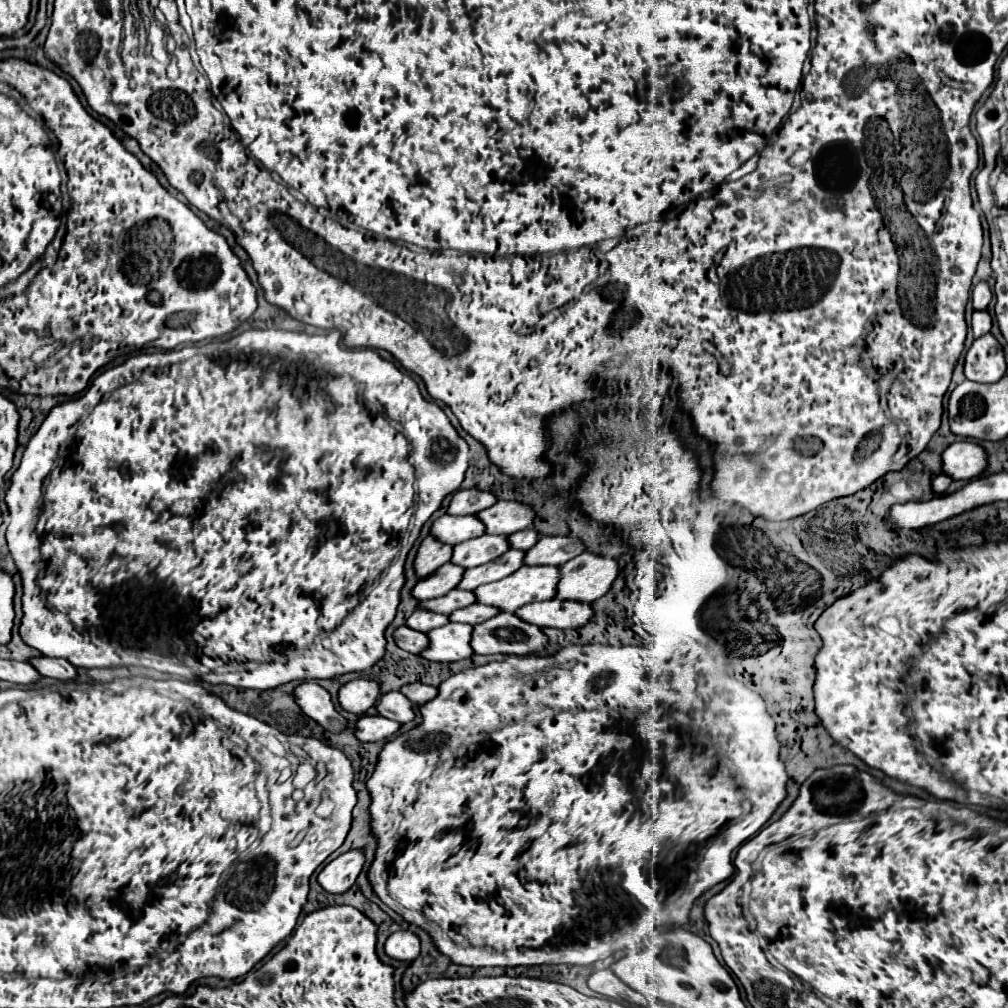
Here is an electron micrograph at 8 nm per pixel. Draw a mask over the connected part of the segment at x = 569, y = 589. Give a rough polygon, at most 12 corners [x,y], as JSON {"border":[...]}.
{"border":[[582,552],[562,564],[556,598],[594,602],[618,578],[610,556]]}

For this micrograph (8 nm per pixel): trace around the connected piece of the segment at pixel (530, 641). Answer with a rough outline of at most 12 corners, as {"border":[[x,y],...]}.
{"border":[[502,612],[474,626],[476,654],[544,650],[538,626]]}

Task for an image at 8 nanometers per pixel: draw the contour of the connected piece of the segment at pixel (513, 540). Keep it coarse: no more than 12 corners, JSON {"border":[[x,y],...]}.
{"border":[[532,528],[508,536],[510,548],[530,550],[540,536]]}

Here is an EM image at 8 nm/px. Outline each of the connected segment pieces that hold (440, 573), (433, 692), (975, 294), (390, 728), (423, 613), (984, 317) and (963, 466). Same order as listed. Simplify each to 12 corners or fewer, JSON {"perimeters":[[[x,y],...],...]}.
{"perimeters":[[[448,562],[418,580],[412,594],[422,602],[446,596],[464,568]],[[408,684],[400,690],[410,702],[422,706],[438,696],[438,688]],[[986,280],[972,290],[974,310],[984,310],[992,300]],[[362,716],[356,722],[360,742],[388,740],[398,722],[382,716]],[[418,608],[406,626],[430,632],[448,624],[446,614]],[[988,310],[972,314],[974,338],[992,328]],[[976,442],[950,444],[942,470],[954,480],[972,480],[988,466]]]}

